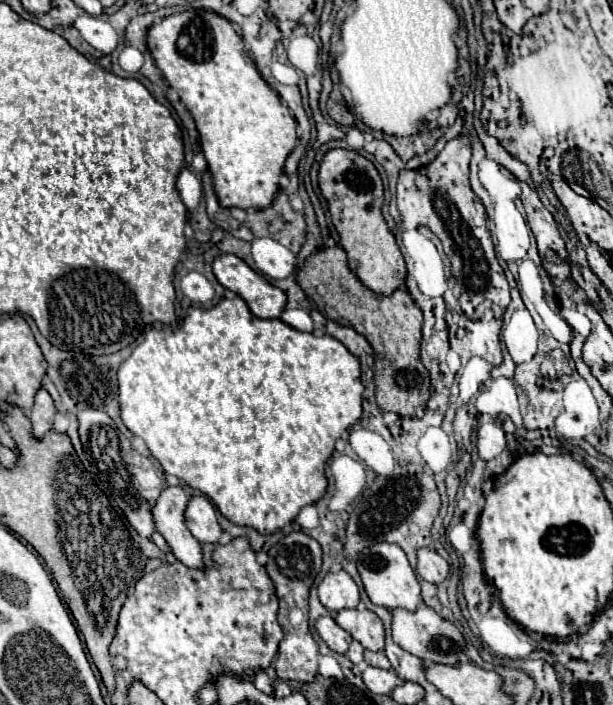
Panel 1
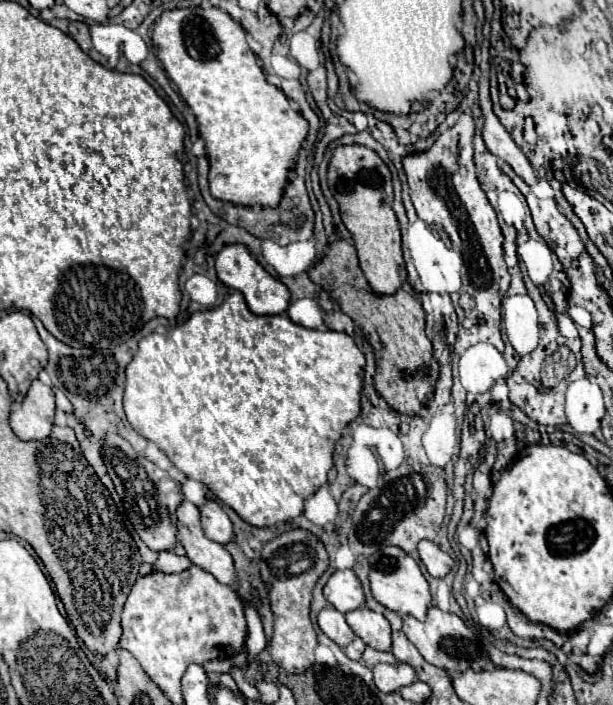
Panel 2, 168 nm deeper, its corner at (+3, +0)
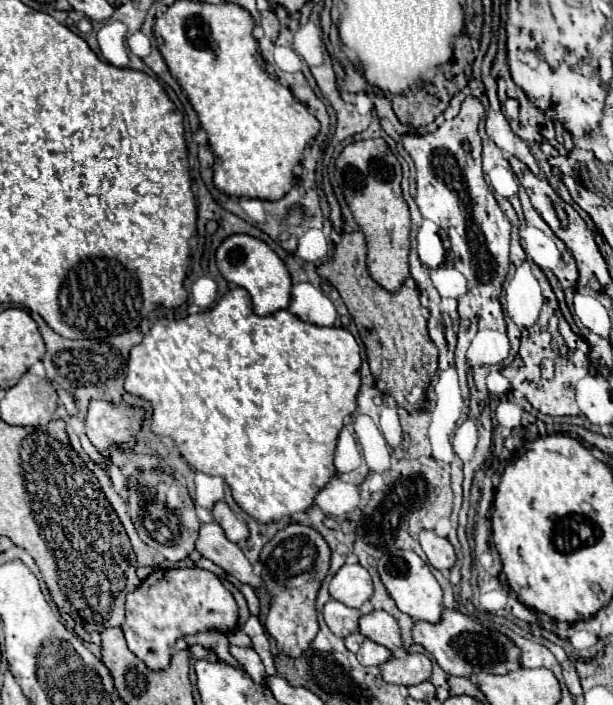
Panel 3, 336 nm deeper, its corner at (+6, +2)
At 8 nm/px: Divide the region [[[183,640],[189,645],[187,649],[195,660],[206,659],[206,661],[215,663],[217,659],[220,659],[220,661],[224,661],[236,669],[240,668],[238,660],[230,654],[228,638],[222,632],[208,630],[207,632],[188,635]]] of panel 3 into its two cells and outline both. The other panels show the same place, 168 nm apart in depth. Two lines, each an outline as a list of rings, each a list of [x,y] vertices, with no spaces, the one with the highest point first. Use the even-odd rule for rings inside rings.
[[[208,630],[207,632],[188,635],[184,637],[183,640],[187,642],[188,645],[198,644],[198,646],[215,653],[215,656],[217,656],[220,661],[224,661],[226,664],[232,665],[236,669],[240,668],[238,660],[233,658],[230,654],[228,638],[226,638],[226,635],[222,634],[222,632]]]
[[[190,644],[189,646],[187,646],[187,649],[190,651],[190,654],[192,654],[192,658],[195,660],[206,659],[206,661],[215,663],[218,659],[218,657],[215,656],[215,653],[211,652],[208,649],[202,648],[201,646],[198,646],[198,644]]]

